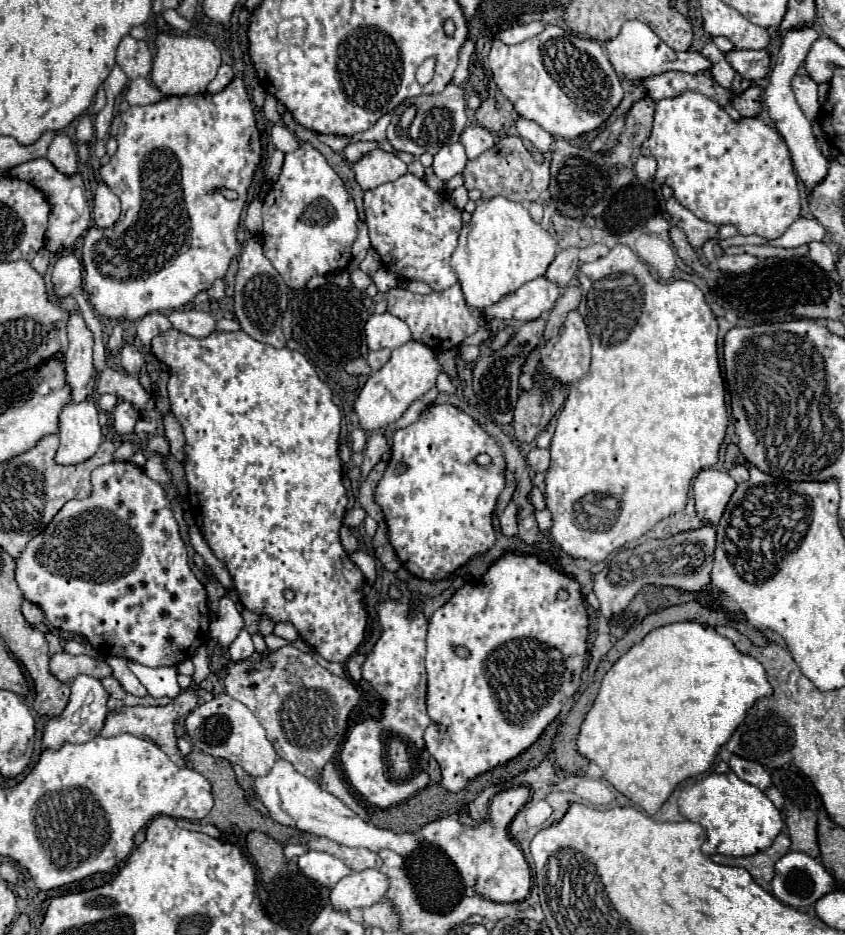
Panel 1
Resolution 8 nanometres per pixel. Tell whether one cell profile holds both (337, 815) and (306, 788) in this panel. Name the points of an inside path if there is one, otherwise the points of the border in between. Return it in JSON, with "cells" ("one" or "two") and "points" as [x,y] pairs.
{"cells":"one","points":[[312,811]]}

